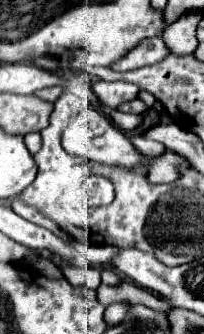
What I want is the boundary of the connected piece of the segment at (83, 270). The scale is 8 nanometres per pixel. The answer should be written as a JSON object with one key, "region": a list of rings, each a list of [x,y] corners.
{"region":[[[63,265],[61,267],[63,275],[67,275],[67,281],[71,285],[79,285],[79,287],[91,287],[95,289],[99,285],[99,271],[93,267],[77,267],[77,265]]]}

